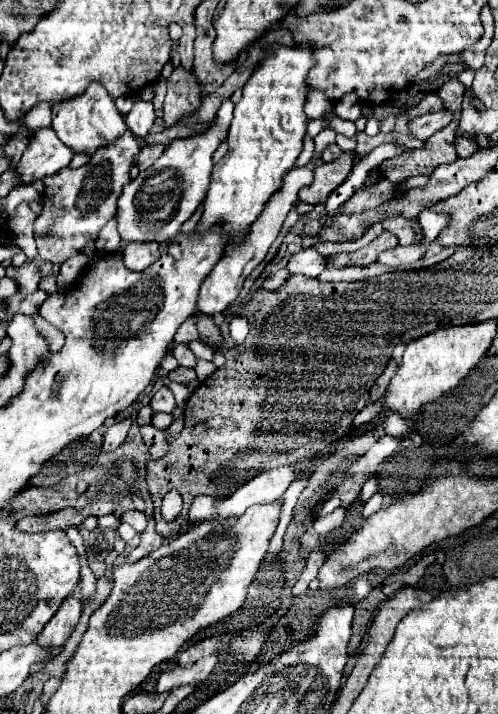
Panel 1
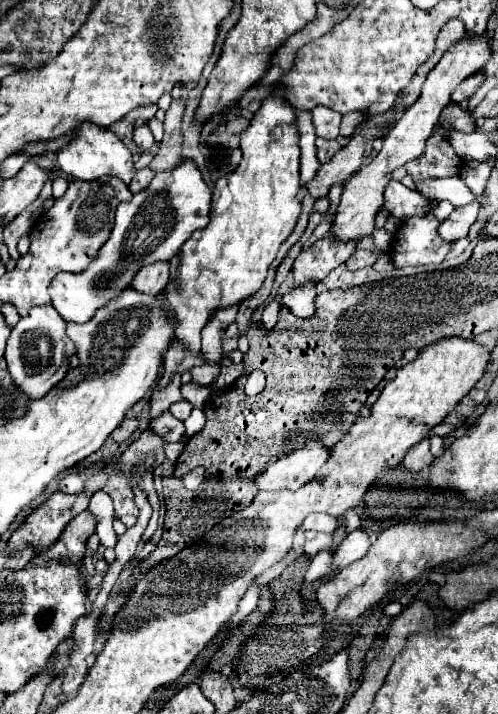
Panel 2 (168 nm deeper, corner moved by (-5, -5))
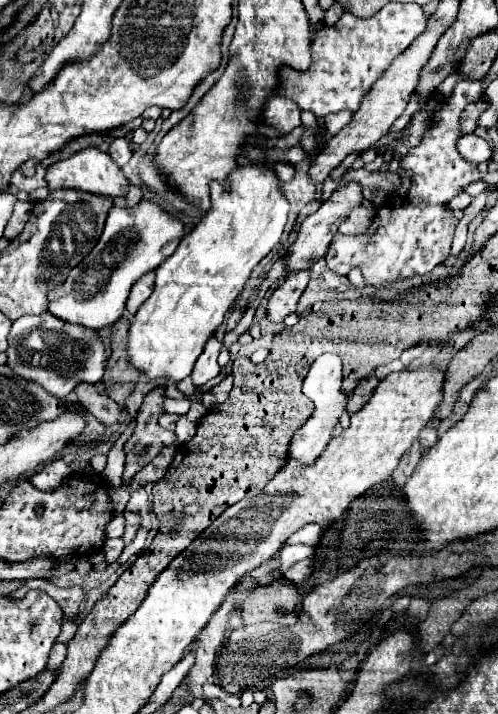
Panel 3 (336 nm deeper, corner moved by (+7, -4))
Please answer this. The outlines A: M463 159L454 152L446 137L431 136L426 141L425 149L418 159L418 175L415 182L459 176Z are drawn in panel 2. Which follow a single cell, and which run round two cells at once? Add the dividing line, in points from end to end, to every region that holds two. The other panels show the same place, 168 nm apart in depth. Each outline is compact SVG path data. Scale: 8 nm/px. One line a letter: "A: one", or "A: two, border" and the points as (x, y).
A: one

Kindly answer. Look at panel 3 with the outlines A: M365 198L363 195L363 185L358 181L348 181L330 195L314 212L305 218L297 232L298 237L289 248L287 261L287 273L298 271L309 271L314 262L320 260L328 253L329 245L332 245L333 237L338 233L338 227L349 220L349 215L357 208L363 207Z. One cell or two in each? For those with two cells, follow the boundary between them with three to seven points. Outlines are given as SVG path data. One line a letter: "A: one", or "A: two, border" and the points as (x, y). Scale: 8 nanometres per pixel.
A: one

